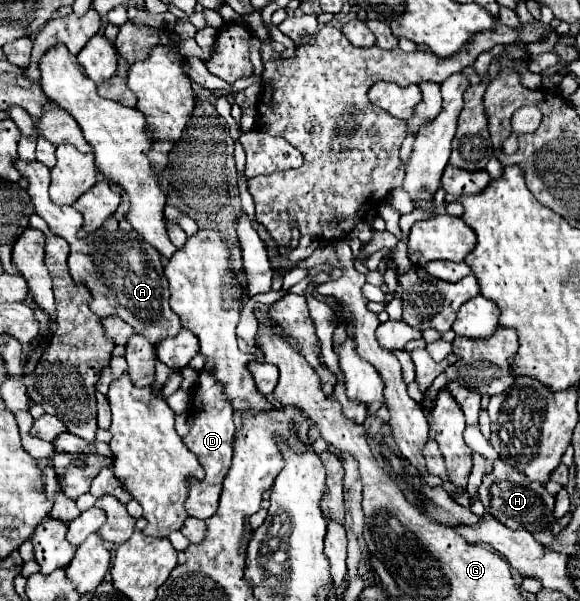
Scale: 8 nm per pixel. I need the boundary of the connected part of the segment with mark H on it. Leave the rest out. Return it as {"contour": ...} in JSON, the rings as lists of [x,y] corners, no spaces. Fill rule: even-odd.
{"contour":[[[499,460],[493,472],[483,478],[483,484],[479,486],[479,498],[487,514],[497,518],[507,528],[523,528],[535,534],[557,522],[557,518],[553,518],[553,512],[551,512],[555,506],[555,498],[545,490],[545,486],[537,482],[529,482],[521,472],[513,470],[503,460]]]}

